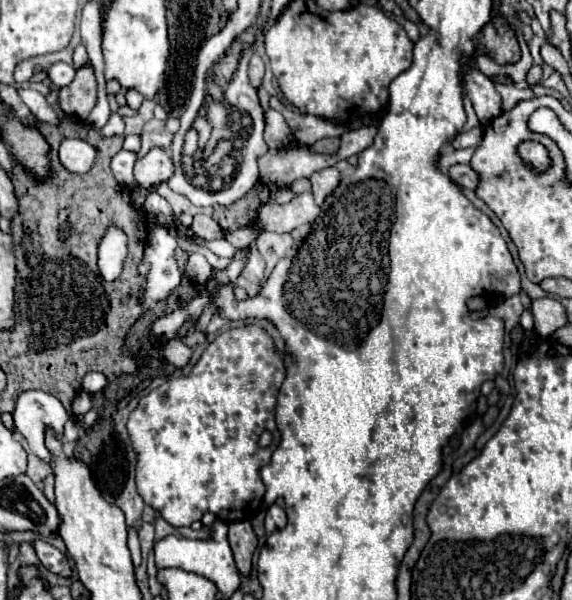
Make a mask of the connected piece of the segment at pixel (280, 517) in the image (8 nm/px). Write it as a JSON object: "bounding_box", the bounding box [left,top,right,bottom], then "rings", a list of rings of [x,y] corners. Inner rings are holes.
{"bounding_box":[266,504,286,534],"rings":[[[272,504],[266,512],[266,532],[272,534],[274,530],[284,528],[284,526],[286,526],[286,512],[280,506]]]}

